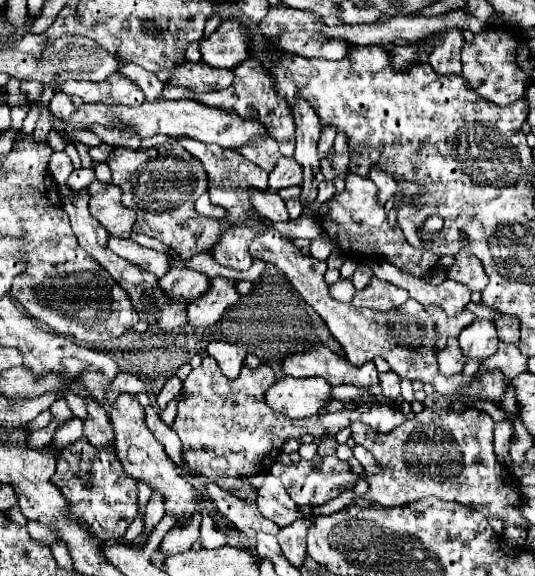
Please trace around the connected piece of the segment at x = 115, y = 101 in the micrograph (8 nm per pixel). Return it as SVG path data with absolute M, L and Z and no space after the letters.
M122 73L108 75L106 81L60 81L54 85L54 91L64 91L66 95L78 95L86 103L104 103L104 105L140 105L144 95L136 85Z

